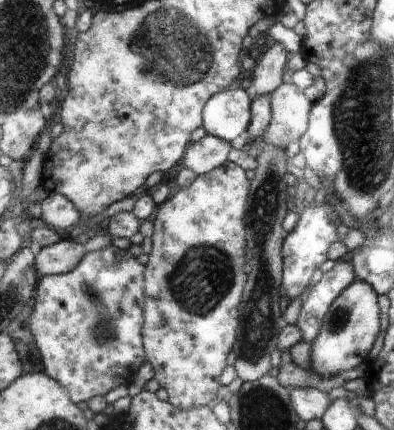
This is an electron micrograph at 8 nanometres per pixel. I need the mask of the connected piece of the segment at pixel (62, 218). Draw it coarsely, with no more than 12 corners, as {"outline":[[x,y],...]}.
{"outline":[[65,195],[43,201],[43,219],[66,230],[86,216]]}

